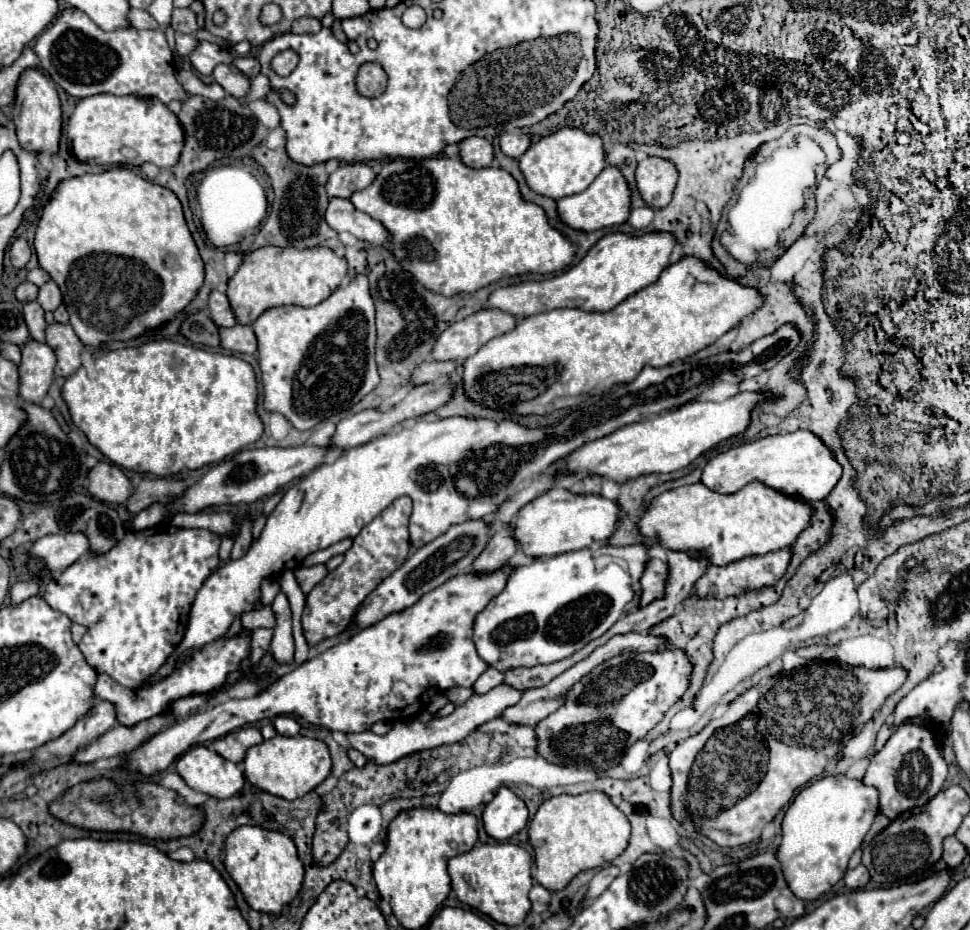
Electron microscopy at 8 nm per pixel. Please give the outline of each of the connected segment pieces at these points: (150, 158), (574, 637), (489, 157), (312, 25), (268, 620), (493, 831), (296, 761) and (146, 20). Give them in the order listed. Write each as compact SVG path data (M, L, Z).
M96 94L80 100L68 120L68 136L74 156L88 164L138 168L144 162L154 162L160 168L172 168L184 148L184 130L178 116L160 100L138 96Z
M602 544L596 548L582 548L548 558L529 557L517 551L509 561L522 561L522 566L512 572L506 588L476 616L474 622L474 644L480 658L488 666L500 668L502 672L518 666L564 660L610 630L612 624L616 624L616 620L624 614L624 608L642 594L640 578L648 564L648 548L644 544Z
M468 138L460 142L460 158L470 168L486 168L494 160L494 148L486 138Z
M304 16L304 18L298 18L298 20L294 20L294 24L292 24L292 32L294 34L304 34L304 32L318 32L322 28L322 24L320 24L320 20L316 20L316 18L310 18L310 16Z
M262 606L258 610L250 610L242 616L242 626L248 628L248 630L254 630L254 628L274 628L276 626L276 620L274 620L274 612L270 610L270 606Z
M502 786L484 808L484 830L494 840L506 840L528 824L528 808L510 788Z
M274 736L264 740L258 746L252 746L244 758L246 778L260 790L266 790L274 796L296 800L314 788L318 788L332 772L332 758L328 746L318 738L308 736Z
M130 10L130 24L134 28L148 28L148 30L154 30L158 28L158 22L146 12L146 10Z

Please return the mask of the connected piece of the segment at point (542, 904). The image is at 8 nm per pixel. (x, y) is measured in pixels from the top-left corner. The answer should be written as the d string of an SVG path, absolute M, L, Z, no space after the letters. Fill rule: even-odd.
M534 882L532 890L530 890L530 902L532 902L532 912L538 912L540 914L540 912L544 912L548 908L550 892L542 884Z

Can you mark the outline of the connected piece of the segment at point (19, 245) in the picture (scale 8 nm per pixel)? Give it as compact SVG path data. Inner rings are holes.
M20 236L20 238L14 240L14 244L10 246L8 256L10 256L10 262L12 262L16 268L24 268L24 266L28 264L28 260L30 260L30 256L32 256L32 250L30 250L30 246L28 246L28 242L26 242L24 236Z

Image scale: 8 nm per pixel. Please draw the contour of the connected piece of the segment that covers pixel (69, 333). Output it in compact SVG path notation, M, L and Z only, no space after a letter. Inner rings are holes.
M58 322L50 324L46 328L46 344L58 356L58 364L54 370L56 376L72 376L80 368L82 364L80 354L84 344L80 342L70 324L58 324Z

